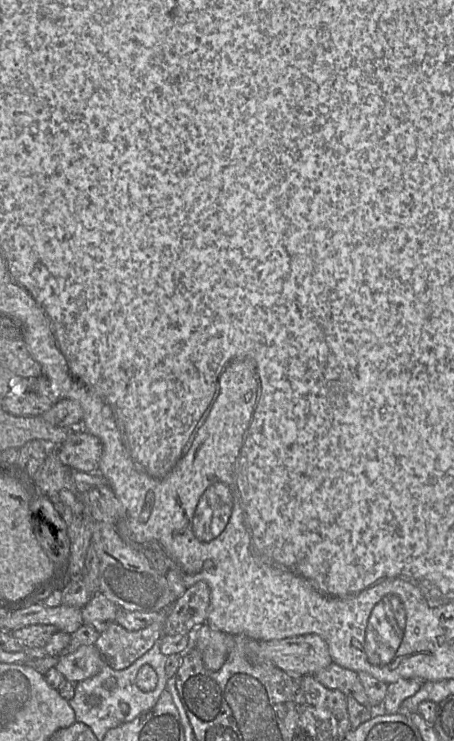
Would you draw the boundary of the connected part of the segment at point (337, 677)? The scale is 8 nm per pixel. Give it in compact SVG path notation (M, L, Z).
M332 663L312 676L323 686L332 690L339 690L346 697L353 697L362 706L371 710L374 709L370 706L357 672Z

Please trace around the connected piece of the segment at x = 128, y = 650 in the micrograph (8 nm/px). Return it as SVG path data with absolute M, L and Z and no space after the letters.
M156 621L138 631L128 631L114 622L100 633L95 646L104 661L115 670L123 670L148 652L161 639L164 622Z

